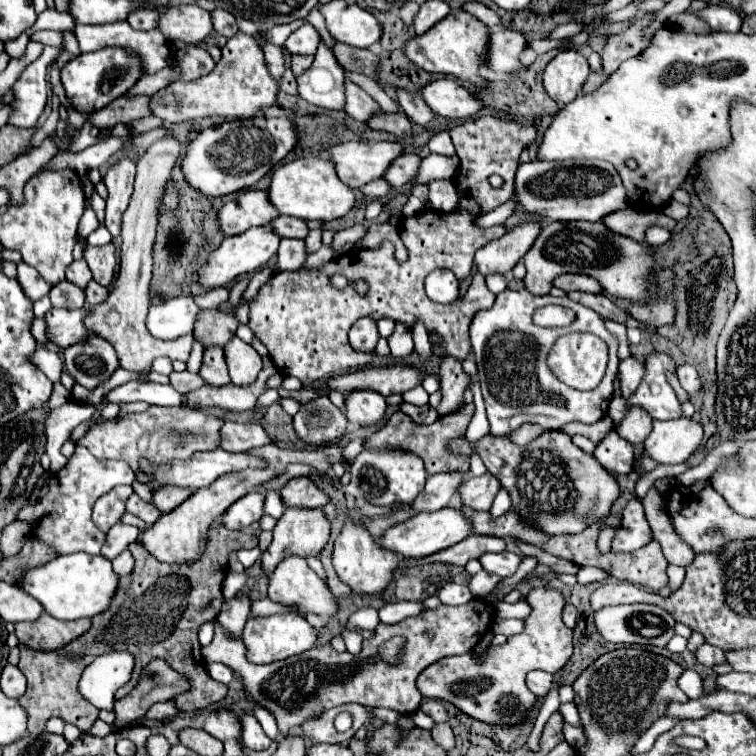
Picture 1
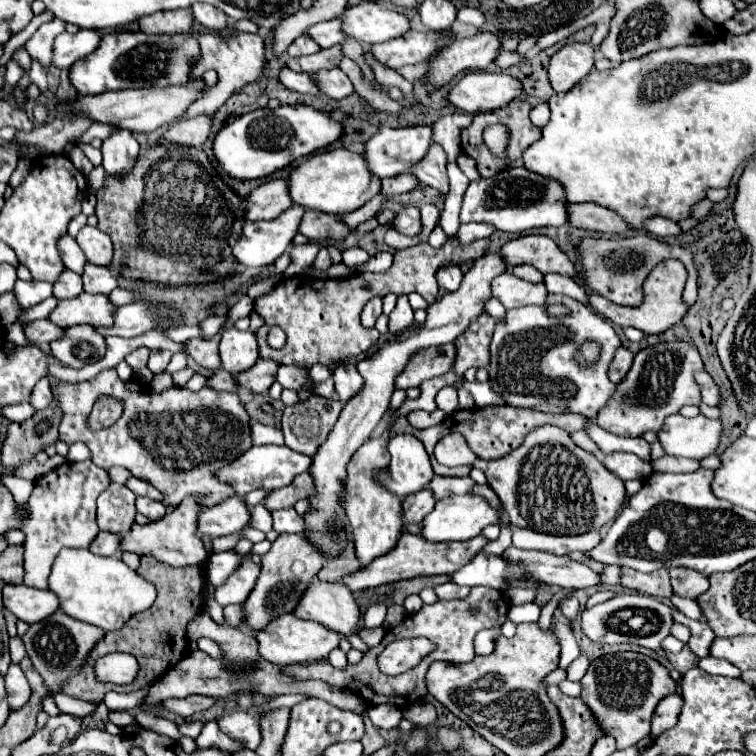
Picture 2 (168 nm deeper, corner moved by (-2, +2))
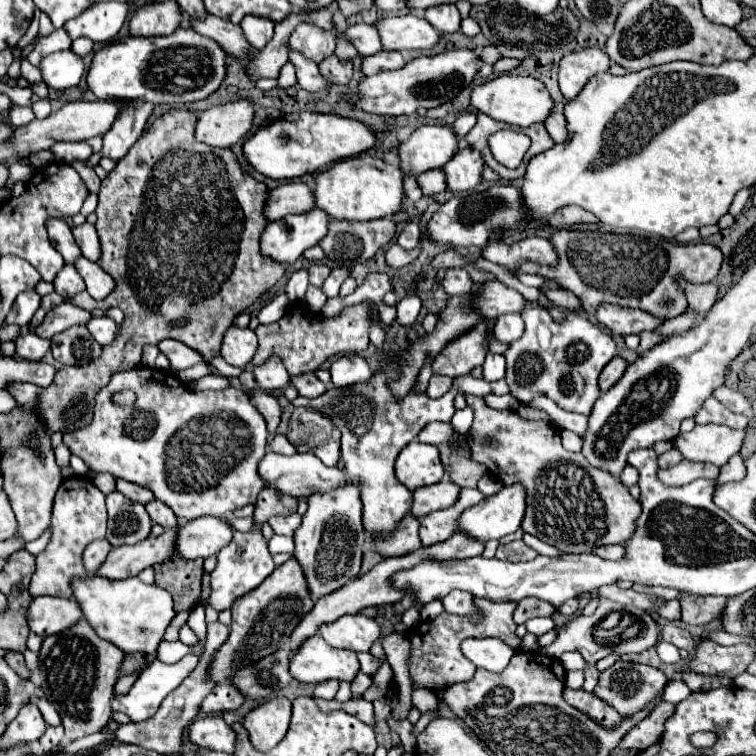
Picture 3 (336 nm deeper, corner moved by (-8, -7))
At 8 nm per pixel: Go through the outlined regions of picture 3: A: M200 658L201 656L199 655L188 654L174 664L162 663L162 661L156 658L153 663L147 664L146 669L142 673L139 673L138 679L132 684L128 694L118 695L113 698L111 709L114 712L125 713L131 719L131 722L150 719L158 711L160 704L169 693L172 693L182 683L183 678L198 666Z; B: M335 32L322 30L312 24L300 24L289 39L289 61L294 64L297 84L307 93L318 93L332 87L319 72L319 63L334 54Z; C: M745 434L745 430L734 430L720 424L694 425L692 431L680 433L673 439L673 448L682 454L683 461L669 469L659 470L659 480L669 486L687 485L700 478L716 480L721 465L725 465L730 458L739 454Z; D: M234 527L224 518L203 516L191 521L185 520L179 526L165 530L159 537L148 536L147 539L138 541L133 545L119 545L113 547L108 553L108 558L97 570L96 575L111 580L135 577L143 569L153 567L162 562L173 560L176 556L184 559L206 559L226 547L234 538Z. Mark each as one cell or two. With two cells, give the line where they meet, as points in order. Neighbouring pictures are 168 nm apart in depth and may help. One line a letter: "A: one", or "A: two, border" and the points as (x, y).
A: one
B: two, border (289, 50), (295, 49), (318, 64)
C: two, border (683, 460), (709, 462), (719, 467)
D: two, border (179, 526), (174, 540), (176, 555)

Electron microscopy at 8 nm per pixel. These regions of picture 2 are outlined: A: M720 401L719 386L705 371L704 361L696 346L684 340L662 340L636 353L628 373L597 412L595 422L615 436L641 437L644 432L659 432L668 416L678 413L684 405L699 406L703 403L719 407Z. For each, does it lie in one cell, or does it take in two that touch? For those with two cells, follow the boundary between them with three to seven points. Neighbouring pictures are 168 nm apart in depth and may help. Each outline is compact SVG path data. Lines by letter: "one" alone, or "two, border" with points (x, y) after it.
A: two, border (704, 371), (699, 370), (694, 375), (694, 379), (699, 385), (701, 402)

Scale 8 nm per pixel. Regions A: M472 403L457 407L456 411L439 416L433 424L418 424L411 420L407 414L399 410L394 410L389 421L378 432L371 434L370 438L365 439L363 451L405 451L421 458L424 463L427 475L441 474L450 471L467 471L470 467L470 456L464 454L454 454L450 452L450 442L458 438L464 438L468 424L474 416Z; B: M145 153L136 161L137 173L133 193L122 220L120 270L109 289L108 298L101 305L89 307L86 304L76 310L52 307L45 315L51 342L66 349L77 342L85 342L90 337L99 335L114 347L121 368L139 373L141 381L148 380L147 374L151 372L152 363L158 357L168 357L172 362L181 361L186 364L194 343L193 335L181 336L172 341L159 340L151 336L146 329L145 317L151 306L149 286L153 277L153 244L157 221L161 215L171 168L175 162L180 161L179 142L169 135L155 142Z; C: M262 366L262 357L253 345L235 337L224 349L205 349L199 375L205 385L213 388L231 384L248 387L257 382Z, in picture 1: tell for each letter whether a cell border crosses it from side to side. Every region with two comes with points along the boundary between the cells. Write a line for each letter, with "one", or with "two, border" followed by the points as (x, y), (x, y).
A: one
B: two, border (90, 307), (84, 322), (96, 334)
C: two, border (223, 349), (224, 361), (232, 383)

